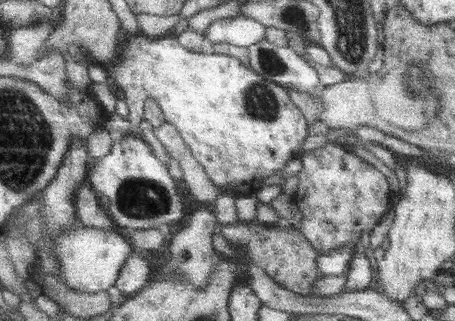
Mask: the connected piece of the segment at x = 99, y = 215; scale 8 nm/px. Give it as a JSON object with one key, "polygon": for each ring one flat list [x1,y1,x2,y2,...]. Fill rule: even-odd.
{"polygon":[[84,185,78,191,76,199,78,216,83,225,96,227,96,229,116,229,116,223,112,218,111,211,104,211,100,207,99,195,91,185]]}

